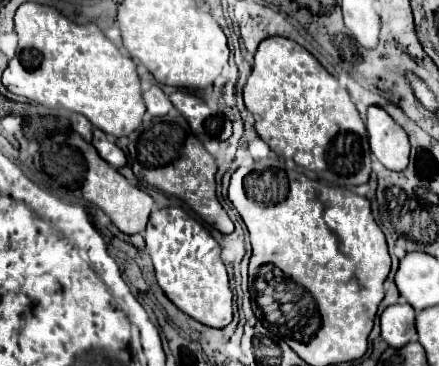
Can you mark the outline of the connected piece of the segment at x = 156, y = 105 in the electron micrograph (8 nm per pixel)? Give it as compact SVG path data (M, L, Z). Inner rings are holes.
M152 85L148 91L144 91L144 101L146 101L146 109L152 115L166 115L172 107L170 99L162 93L162 89L158 85Z

